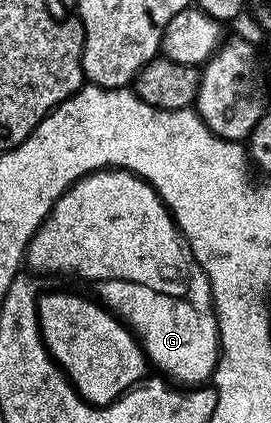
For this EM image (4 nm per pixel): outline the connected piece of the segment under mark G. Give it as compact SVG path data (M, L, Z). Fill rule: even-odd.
M204 273L193 276L189 294L185 297L160 293L140 285L136 281L100 279L93 284L97 302L128 325L130 331L140 340L147 360L154 363L166 375L179 379L182 385L202 385L213 376L218 367L220 348L218 345L218 315L214 312L214 298L210 295L210 278Z

